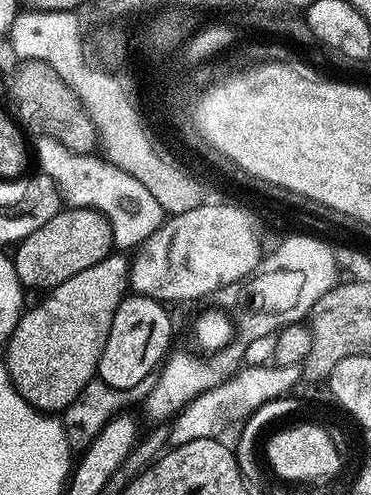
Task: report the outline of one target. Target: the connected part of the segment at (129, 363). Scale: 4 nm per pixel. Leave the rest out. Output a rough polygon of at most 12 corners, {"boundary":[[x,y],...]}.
{"boundary":[[128,296],[113,316],[97,378],[131,389],[168,357],[171,318]]}

